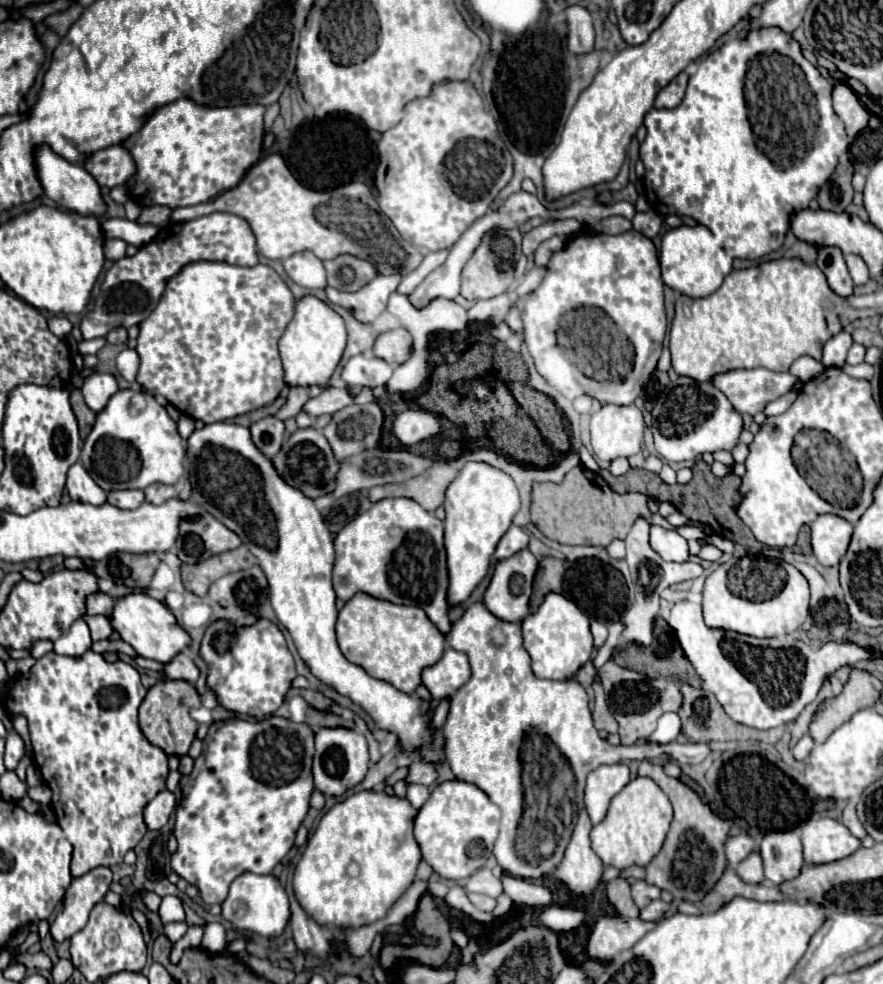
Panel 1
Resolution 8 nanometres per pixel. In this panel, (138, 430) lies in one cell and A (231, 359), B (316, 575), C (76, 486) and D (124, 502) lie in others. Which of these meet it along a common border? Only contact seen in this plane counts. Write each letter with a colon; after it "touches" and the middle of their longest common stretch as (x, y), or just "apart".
A: touches (150, 393)
B: touches (184, 459)
C: touches (92, 477)
D: touches (126, 489)

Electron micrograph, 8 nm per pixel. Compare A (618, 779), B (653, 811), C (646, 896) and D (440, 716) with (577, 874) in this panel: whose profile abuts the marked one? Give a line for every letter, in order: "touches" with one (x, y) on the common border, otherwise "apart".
A: touches (588, 816)
B: touches (593, 849)
C: apart
D: apart

